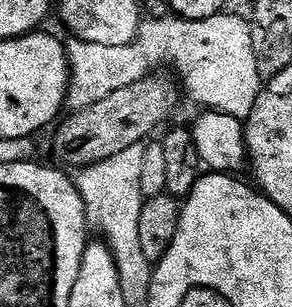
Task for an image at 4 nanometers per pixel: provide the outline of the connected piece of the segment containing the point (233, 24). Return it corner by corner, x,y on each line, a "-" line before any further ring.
212,16
206,20
146,19
137,38
127,46
99,46
73,38
68,41
67,55
71,83
67,93
68,107
82,110
95,106
107,94
123,90
147,75
156,73
164,64
177,64
176,75
186,97
200,101
202,109
222,112
236,120
249,119
259,98
263,81
255,62
253,30
241,16

